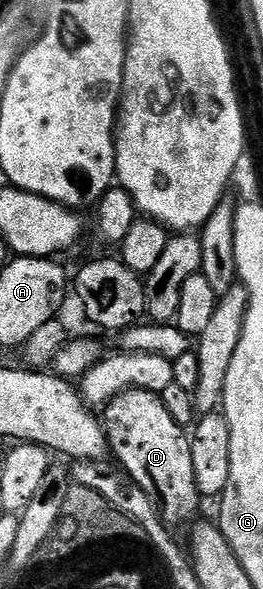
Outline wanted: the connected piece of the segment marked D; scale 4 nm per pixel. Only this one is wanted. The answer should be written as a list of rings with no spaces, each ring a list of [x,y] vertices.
[[[125,390],[121,394],[116,394],[110,402],[106,402],[103,407],[103,425],[105,427],[105,441],[111,454],[117,457],[116,465],[147,492],[159,507],[159,517],[166,526],[176,528],[176,526],[190,525],[189,518],[198,517],[197,509],[203,503],[203,496],[195,484],[195,467],[191,460],[191,438],[186,427],[179,423],[167,412],[163,404],[160,393],[152,390]]]

